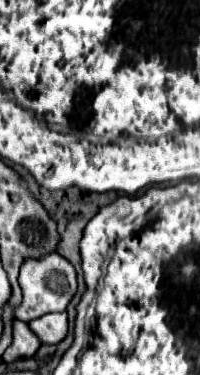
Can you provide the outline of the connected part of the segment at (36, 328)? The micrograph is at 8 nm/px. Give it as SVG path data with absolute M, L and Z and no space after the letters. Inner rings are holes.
M66 312L44 314L36 320L30 320L28 326L42 344L58 344L68 332L68 316Z

